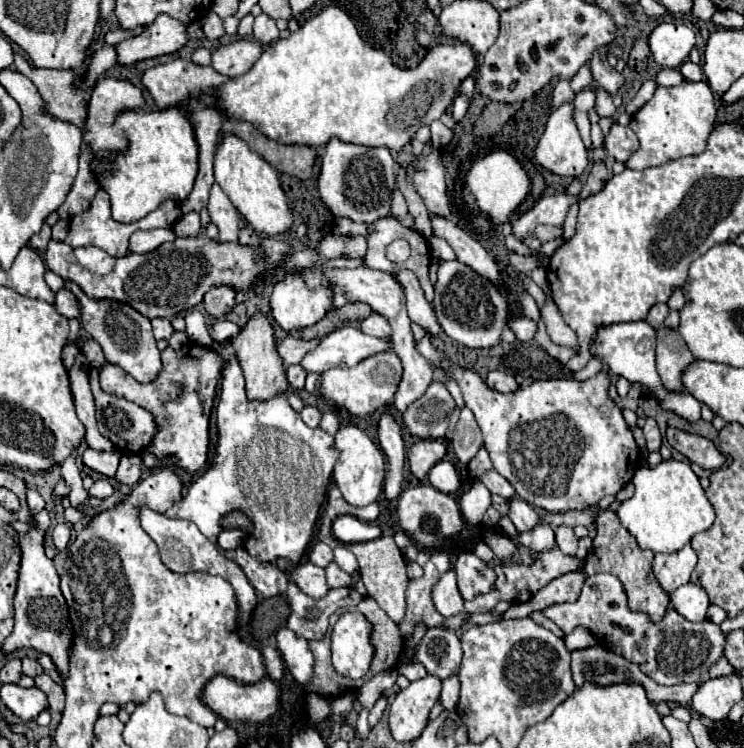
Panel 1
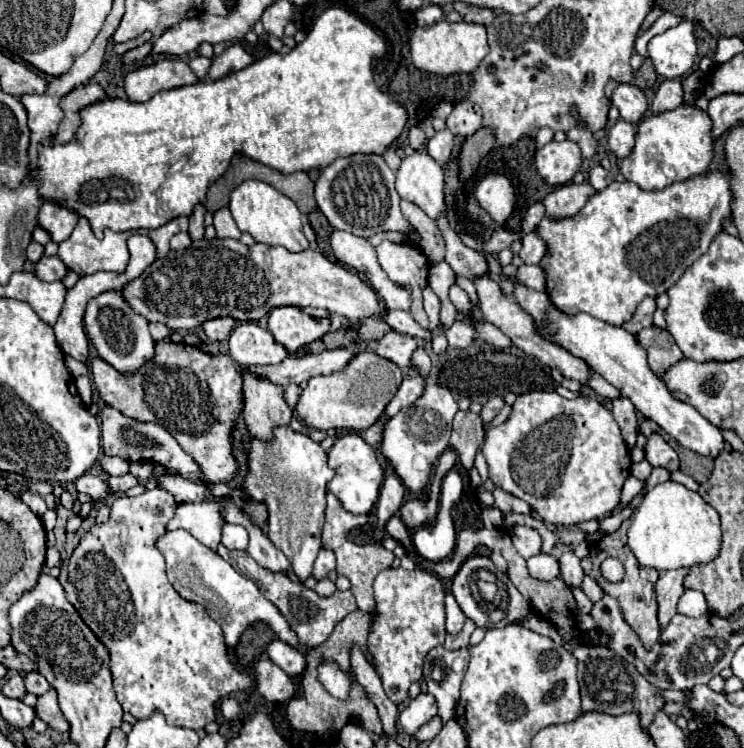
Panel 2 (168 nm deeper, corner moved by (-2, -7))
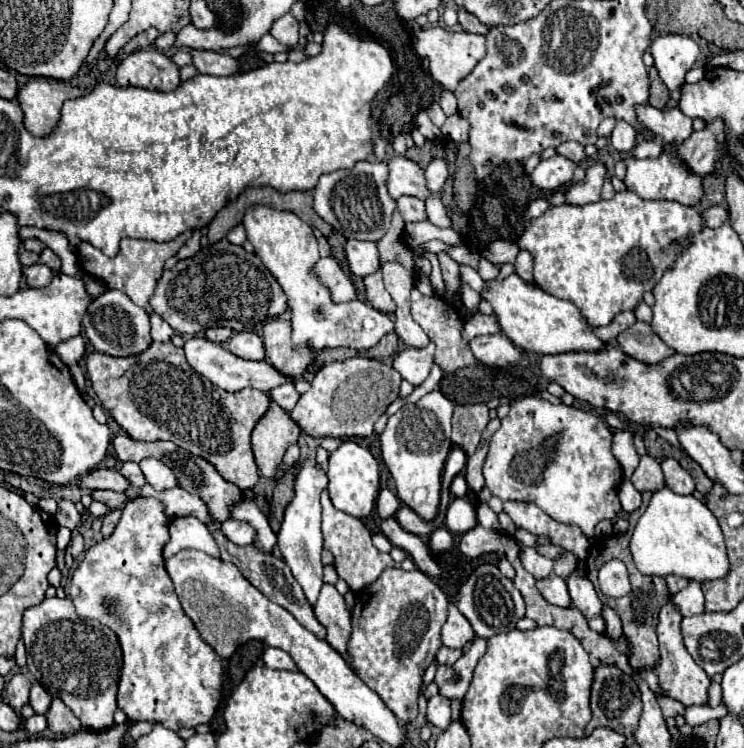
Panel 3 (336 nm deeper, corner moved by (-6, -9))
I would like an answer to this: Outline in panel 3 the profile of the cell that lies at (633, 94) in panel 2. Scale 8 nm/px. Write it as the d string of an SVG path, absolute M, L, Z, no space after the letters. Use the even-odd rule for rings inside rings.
M650 104L636 106L638 122L654 134L660 134L666 142L682 142L692 134L692 118L688 118L680 108L662 112Z

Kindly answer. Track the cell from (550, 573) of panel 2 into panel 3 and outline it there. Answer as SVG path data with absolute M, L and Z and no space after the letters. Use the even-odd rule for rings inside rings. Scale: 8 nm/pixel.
M552 574L548 578L536 580L536 588L540 590L540 594L550 602L550 604L558 604L558 606L570 606L570 596L568 596L568 588L566 588L566 580Z

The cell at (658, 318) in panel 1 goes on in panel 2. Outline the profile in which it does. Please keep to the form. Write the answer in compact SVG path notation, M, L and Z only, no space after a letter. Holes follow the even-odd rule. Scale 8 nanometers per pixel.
M644 298L644 300L640 302L640 306L636 308L634 316L632 316L626 324L622 324L622 328L628 330L630 334L640 332L642 328L650 328L650 326L652 326L652 314L654 314L654 310L656 310L654 298Z

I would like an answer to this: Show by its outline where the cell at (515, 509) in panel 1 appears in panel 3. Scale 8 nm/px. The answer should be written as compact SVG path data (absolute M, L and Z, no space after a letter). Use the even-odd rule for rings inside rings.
M548 542L548 544L538 544L538 546L536 546L536 552L540 552L542 556L546 556L546 558L552 558L552 560L554 560L554 558L558 558L564 550L562 550L560 546L554 546L554 544L550 544L550 542Z

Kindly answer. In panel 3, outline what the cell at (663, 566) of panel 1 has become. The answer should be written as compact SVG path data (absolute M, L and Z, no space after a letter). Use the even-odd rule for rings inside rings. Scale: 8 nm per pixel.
M668 602L659 612L658 617L658 642L660 660L657 663L657 675L660 678L660 688L666 696L682 702L686 708L688 706L706 706L708 702L708 686L710 678L706 672L690 658L688 650L684 650L682 634L680 634L680 622L682 614L676 610L674 602Z

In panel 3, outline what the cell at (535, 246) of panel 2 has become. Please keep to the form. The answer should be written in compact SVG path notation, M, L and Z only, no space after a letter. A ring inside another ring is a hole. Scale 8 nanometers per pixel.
M520 250L520 254L518 254L518 258L516 258L514 266L516 266L516 274L518 274L522 280L526 280L526 282L532 282L534 258L532 258L532 254L530 254L528 250Z

